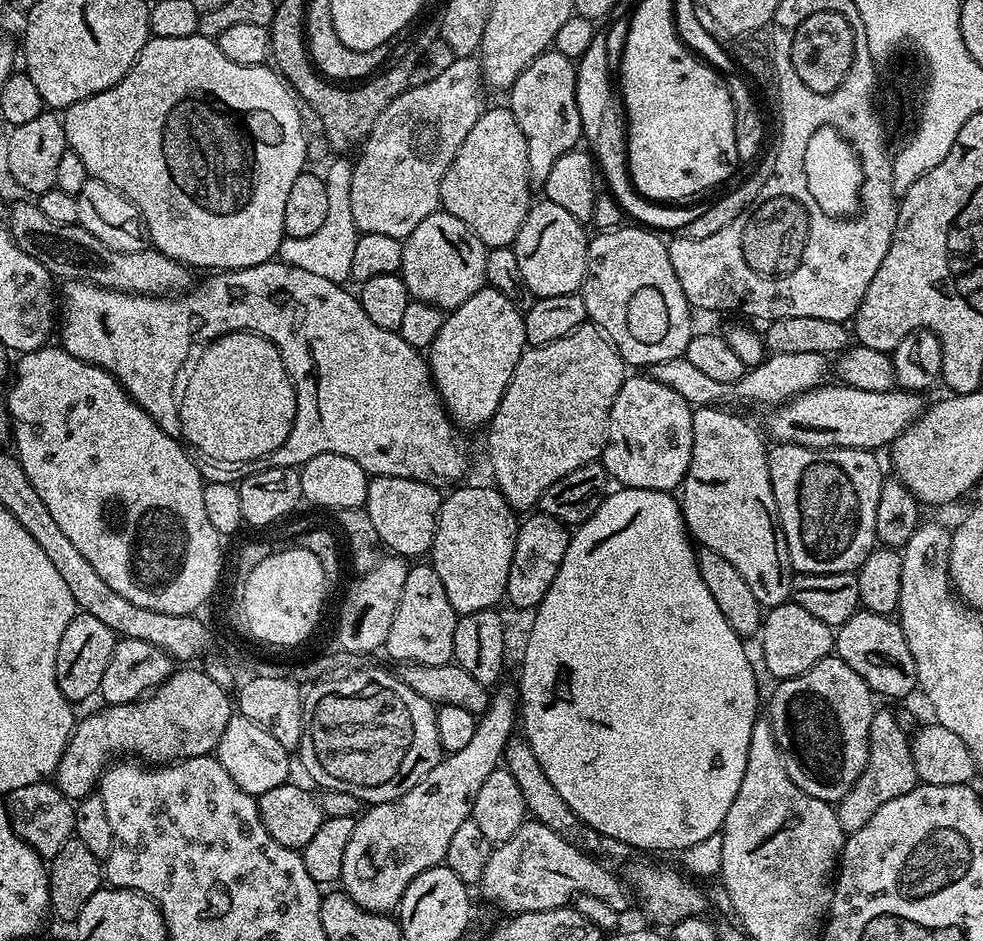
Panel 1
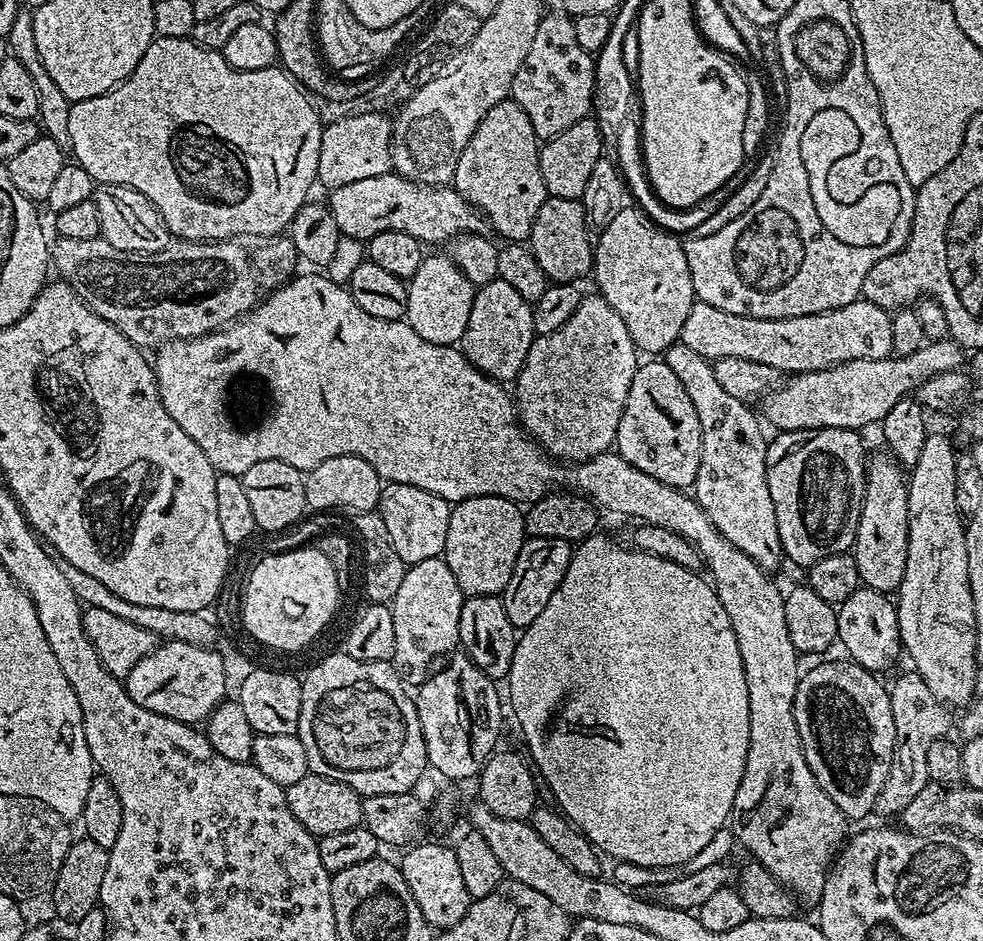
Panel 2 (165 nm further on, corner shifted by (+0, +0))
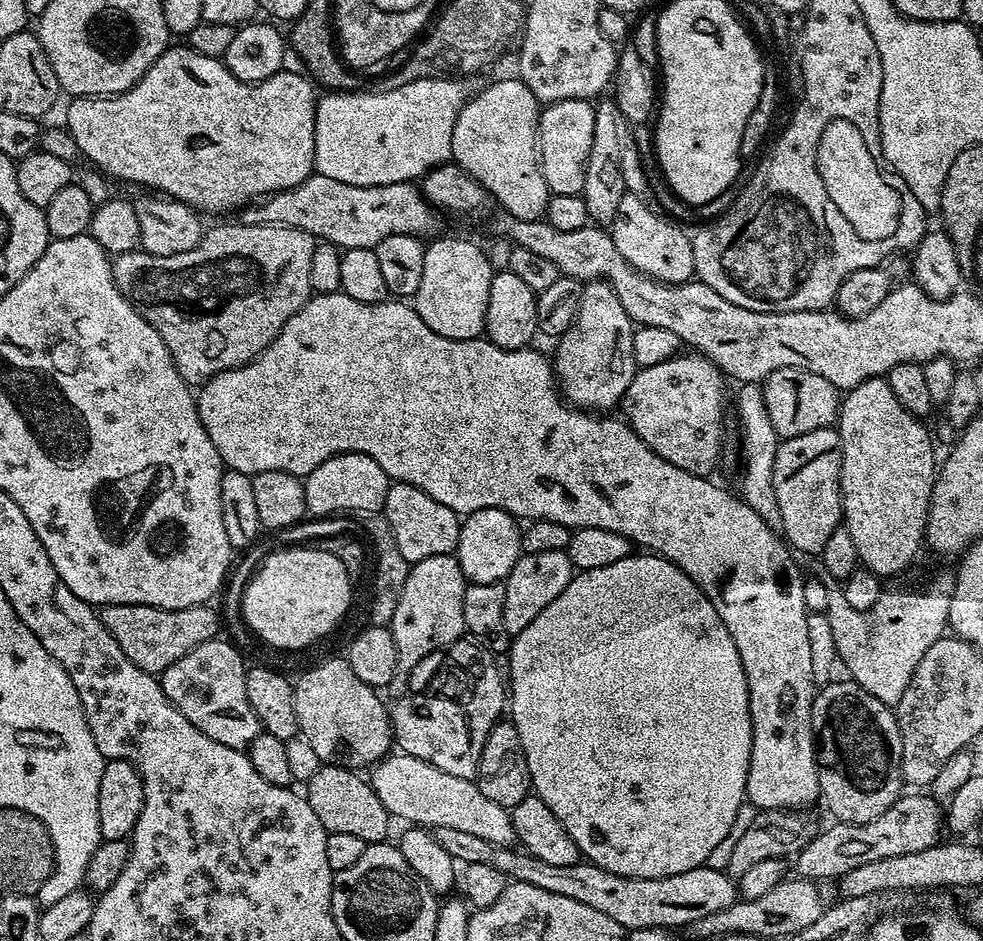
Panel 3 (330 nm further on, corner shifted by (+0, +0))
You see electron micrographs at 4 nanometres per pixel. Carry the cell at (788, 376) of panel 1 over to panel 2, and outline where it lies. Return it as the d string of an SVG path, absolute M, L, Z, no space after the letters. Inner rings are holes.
M951 338L933 340L925 343L925 348L916 348L905 356L897 355L887 360L871 360L862 358L854 362L842 362L833 368L826 370L810 370L809 372L797 372L789 375L788 380L772 389L763 397L764 416L763 419L776 427L777 433L793 432L794 430L818 430L819 428L854 428L864 430L867 424L879 425L890 414L894 402L905 399L916 387L925 385L927 380L935 375L946 371L957 371L960 363L965 363L966 356L959 344Z

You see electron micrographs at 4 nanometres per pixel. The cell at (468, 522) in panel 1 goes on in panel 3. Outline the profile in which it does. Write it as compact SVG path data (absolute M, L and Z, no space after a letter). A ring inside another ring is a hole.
M487 508L469 512L461 519L455 558L468 584L499 584L508 579L510 570L522 555L520 550L521 525L517 517L506 510Z

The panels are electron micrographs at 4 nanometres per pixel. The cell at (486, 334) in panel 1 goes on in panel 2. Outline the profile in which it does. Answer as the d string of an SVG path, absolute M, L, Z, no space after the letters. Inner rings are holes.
M497 278L477 287L474 306L470 306L470 322L466 322L466 334L458 348L471 367L492 377L493 381L512 382L522 370L535 336L532 305Z

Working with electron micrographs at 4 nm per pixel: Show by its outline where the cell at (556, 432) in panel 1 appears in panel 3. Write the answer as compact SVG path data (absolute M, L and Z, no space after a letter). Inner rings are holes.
M589 280L580 289L578 314L563 336L555 341L556 364L554 360L554 375L563 399L569 405L581 410L591 410L596 414L604 414L621 403L630 386L630 382L637 374L634 362L634 338L632 333L634 325L632 319L626 314L622 302L618 302L618 294L604 280Z

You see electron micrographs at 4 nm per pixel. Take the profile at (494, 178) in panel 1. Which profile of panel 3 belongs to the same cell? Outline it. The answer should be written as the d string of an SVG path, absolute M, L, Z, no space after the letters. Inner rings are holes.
M518 78L496 80L474 96L463 105L456 116L452 135L452 160L456 167L484 187L485 193L491 199L493 196L503 211L523 220L541 219L548 211L550 193L546 186L546 178L542 178L536 143L536 128L540 125L542 107L540 101L534 98L534 94L530 94L528 87Z

